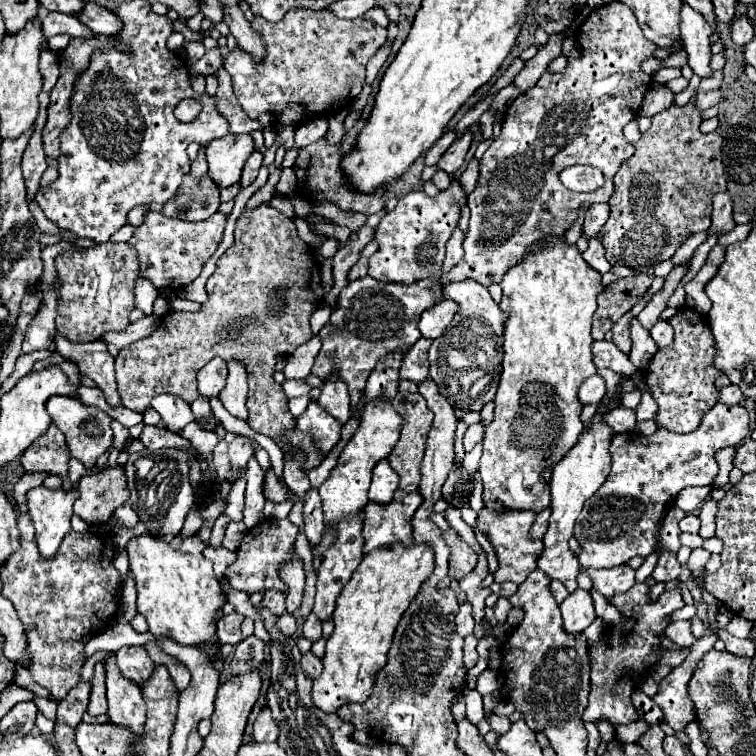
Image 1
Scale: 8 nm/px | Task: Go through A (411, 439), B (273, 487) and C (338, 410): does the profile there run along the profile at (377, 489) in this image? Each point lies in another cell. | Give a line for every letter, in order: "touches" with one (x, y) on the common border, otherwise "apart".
A: touches (395, 471)
B: apart
C: apart

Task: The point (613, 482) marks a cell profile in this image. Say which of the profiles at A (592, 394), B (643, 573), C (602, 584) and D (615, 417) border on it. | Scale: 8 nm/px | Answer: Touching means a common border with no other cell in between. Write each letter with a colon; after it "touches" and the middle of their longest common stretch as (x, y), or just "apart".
A: apart
B: touches (652, 552)
C: touches (601, 568)
D: touches (624, 432)

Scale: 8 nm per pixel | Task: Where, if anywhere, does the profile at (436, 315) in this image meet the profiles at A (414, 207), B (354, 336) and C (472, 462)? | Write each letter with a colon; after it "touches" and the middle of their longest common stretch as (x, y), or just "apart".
A: apart
B: touches (421, 314)
C: apart

